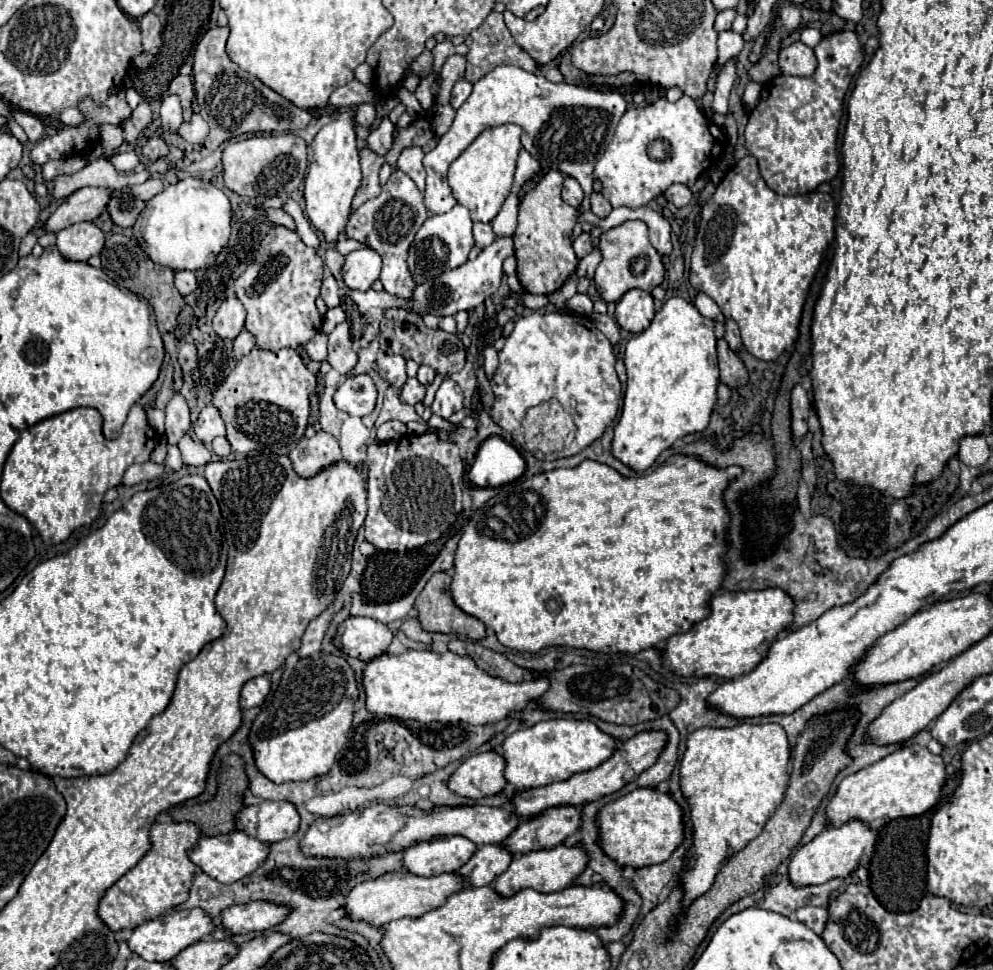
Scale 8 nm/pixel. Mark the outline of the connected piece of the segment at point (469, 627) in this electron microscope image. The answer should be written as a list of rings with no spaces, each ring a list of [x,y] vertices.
[[[436,572],[416,598],[418,618],[424,630],[482,640],[486,636],[486,626],[454,604],[450,596],[450,582],[452,576],[448,572]]]

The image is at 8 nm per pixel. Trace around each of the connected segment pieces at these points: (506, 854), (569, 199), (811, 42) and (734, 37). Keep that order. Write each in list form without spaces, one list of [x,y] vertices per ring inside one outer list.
[[[486,844],[458,870],[470,886],[488,886],[502,872],[508,870],[512,862],[512,852],[500,844]]]
[[[566,176],[566,178],[564,178],[562,200],[564,200],[566,204],[574,206],[574,208],[578,208],[578,206],[582,204],[582,200],[584,200],[584,192],[582,192],[582,188],[580,188],[580,184],[578,184],[576,178],[572,178],[572,176]]]
[[[804,28],[800,34],[800,42],[804,42],[810,48],[814,48],[820,42],[820,38],[822,38],[822,34],[818,28]]]
[[[732,30],[719,33],[717,62],[724,64],[724,60],[730,60],[732,56],[740,54],[743,46],[744,40],[740,34],[734,34]]]

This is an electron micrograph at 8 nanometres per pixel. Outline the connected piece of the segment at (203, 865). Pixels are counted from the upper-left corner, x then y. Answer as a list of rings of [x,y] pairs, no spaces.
[[[236,830],[232,834],[202,836],[196,842],[196,846],[188,852],[188,856],[202,872],[212,876],[214,880],[218,880],[222,884],[232,884],[232,882],[238,882],[240,878],[252,874],[256,868],[260,868],[264,864],[264,860],[268,858],[268,850],[270,850],[270,844],[264,844],[262,840],[248,836],[242,830]]]

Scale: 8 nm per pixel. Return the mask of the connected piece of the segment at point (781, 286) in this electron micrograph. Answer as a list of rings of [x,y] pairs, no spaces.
[[[746,156],[742,158],[733,168],[725,174],[722,178],[722,182],[718,184],[716,192],[712,194],[712,198],[702,206],[702,214],[700,214],[700,226],[698,226],[698,234],[696,234],[696,240],[694,240],[694,250],[692,250],[692,260],[690,260],[690,284],[694,286],[696,292],[704,292],[708,294],[722,310],[722,314],[726,318],[732,318],[738,328],[740,328],[740,334],[742,334],[742,344],[744,348],[760,358],[760,360],[776,360],[788,346],[792,346],[798,338],[798,324],[800,324],[800,316],[802,316],[802,306],[804,306],[804,300],[806,300],[806,294],[808,294],[808,288],[812,284],[812,278],[822,262],[822,256],[824,252],[828,250],[832,238],[834,238],[834,214],[836,214],[836,206],[834,206],[834,200],[830,198],[830,194],[820,194],[820,192],[812,192],[810,198],[808,196],[778,196],[774,194],[764,178],[760,176],[760,168],[758,168],[758,162],[754,156]]]

